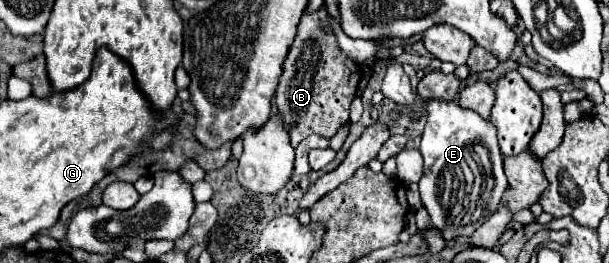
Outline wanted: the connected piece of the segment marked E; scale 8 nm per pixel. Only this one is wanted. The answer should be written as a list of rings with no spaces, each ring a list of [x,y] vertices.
[[[389,64],[383,78],[383,94],[395,104],[413,106],[417,100],[427,116],[421,138],[421,154],[425,172],[419,180],[421,200],[431,216],[433,226],[445,240],[471,236],[497,208],[507,188],[503,172],[503,154],[497,144],[497,132],[491,120],[483,120],[477,112],[463,108],[455,100],[423,100],[413,94],[411,80],[401,66]]]

